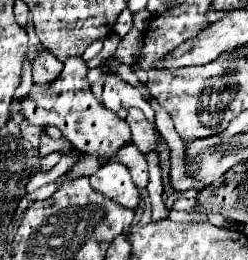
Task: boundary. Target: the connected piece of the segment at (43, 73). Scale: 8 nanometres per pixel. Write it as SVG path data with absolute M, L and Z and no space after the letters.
M50 51L40 53L32 65L32 75L36 85L50 85L52 81L56 81L60 71L62 71L62 63Z

